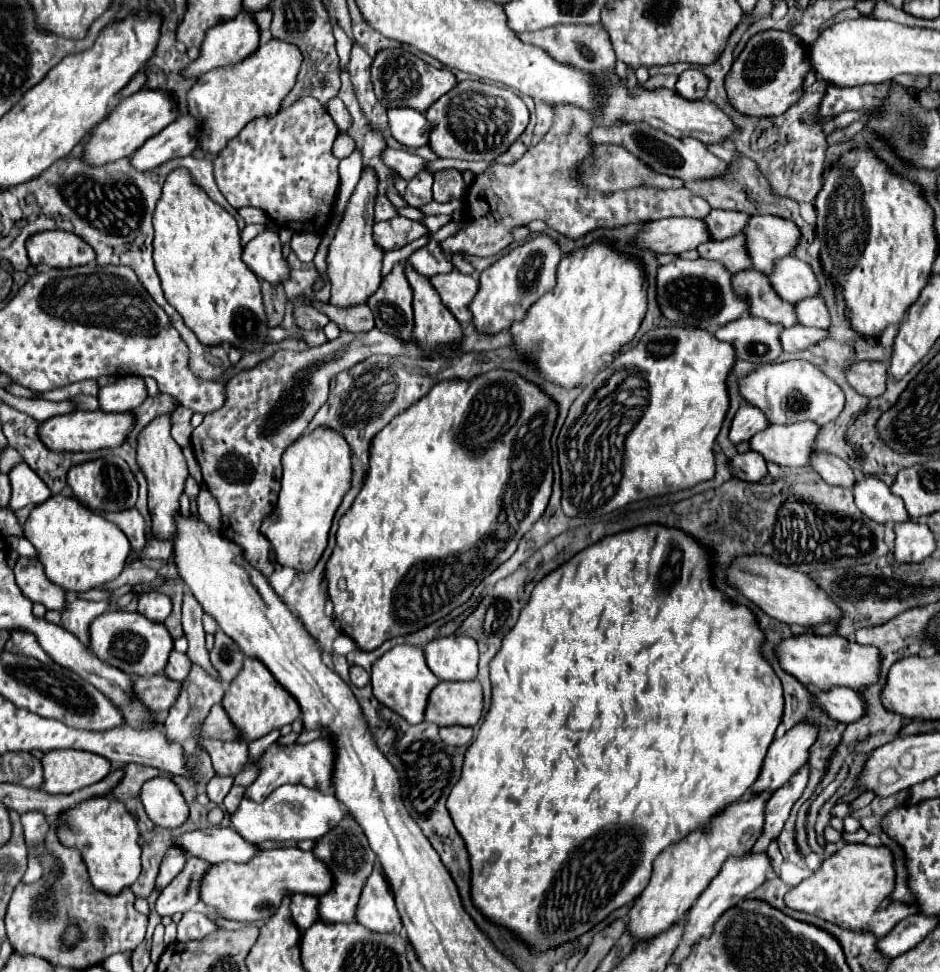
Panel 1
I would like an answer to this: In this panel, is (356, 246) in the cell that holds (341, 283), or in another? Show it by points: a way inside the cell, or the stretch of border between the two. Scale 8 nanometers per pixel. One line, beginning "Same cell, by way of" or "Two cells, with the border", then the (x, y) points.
Same cell, by way of (341, 273)

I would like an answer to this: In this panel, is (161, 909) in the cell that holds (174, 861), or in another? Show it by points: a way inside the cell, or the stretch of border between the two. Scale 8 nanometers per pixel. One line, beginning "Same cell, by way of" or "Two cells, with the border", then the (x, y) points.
Two cells, with the border (161, 892), (165, 888), (167, 888), (168, 885), (172, 884), (172, 881), (175, 880), (175, 878), (178, 876), (178, 873), (182, 871), (188, 859)

